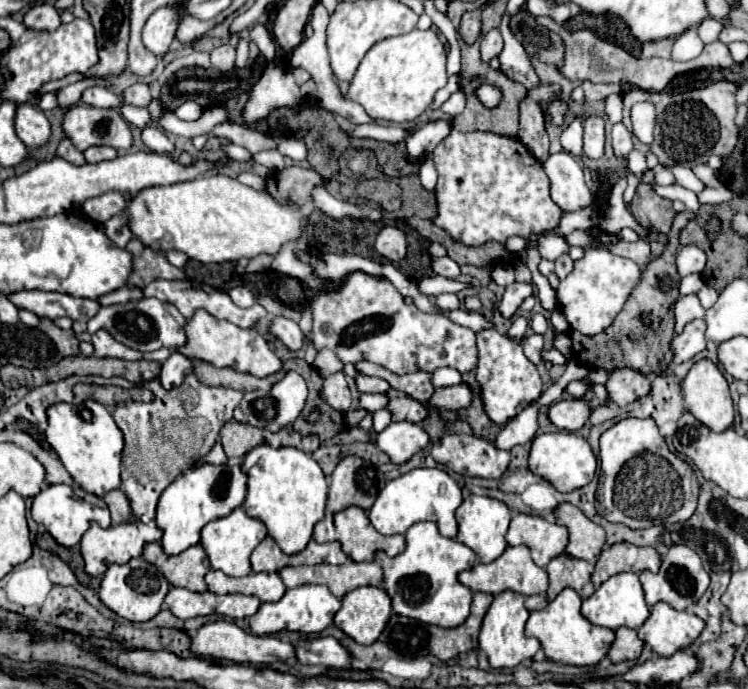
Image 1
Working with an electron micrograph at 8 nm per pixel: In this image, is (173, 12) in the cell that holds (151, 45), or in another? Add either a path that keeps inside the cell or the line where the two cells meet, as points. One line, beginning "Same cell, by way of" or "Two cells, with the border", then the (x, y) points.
Same cell, by way of (165, 28)

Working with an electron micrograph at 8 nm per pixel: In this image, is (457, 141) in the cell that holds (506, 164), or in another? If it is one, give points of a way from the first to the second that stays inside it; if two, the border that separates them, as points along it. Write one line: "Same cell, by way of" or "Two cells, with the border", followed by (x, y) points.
Same cell, by way of (500, 162), (489, 164), (460, 156)

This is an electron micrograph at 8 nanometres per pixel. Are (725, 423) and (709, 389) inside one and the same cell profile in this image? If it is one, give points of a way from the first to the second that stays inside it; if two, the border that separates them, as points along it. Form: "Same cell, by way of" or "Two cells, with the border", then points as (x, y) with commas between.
Same cell, by way of (716, 408)

